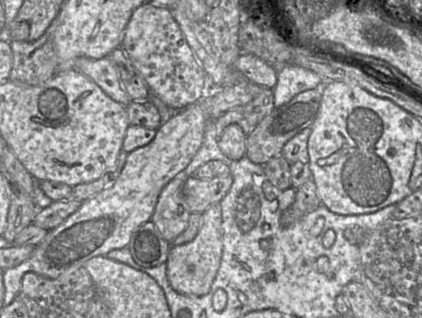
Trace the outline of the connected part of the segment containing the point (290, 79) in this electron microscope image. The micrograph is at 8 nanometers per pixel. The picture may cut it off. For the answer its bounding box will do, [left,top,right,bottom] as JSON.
[272,65,326,108]

